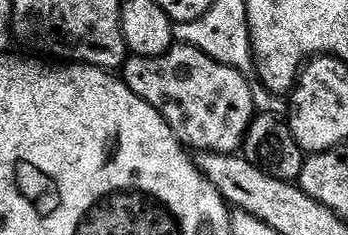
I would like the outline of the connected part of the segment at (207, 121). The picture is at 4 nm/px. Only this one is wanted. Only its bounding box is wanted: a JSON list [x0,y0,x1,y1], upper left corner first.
[122,42,258,155]

